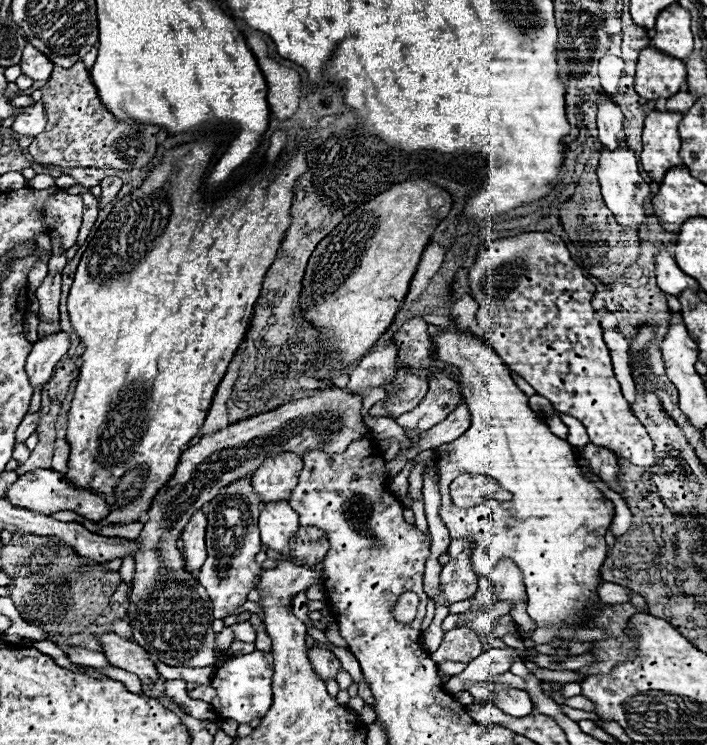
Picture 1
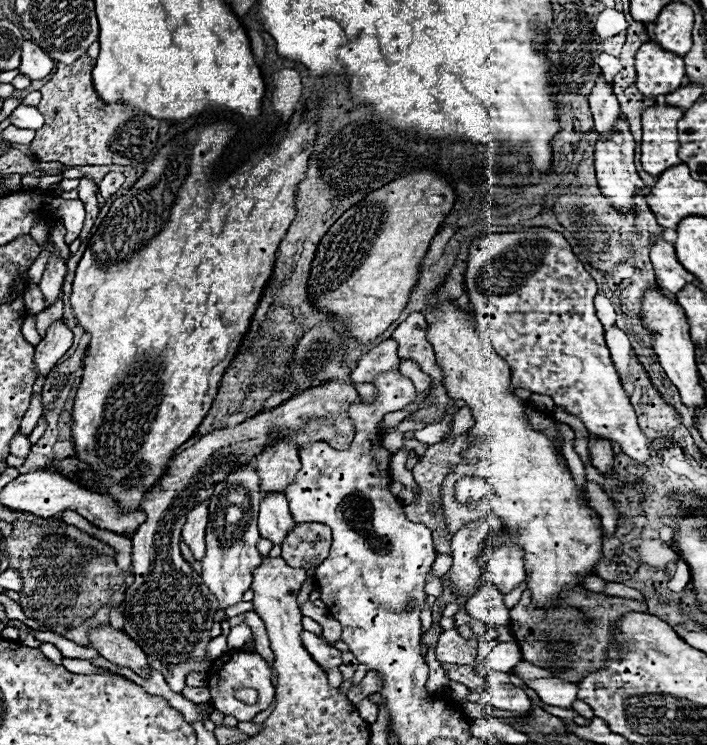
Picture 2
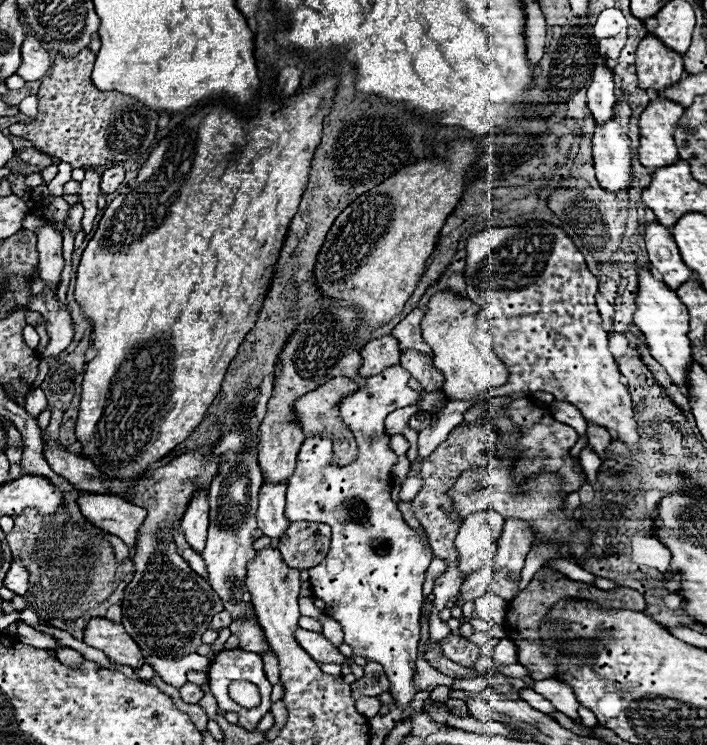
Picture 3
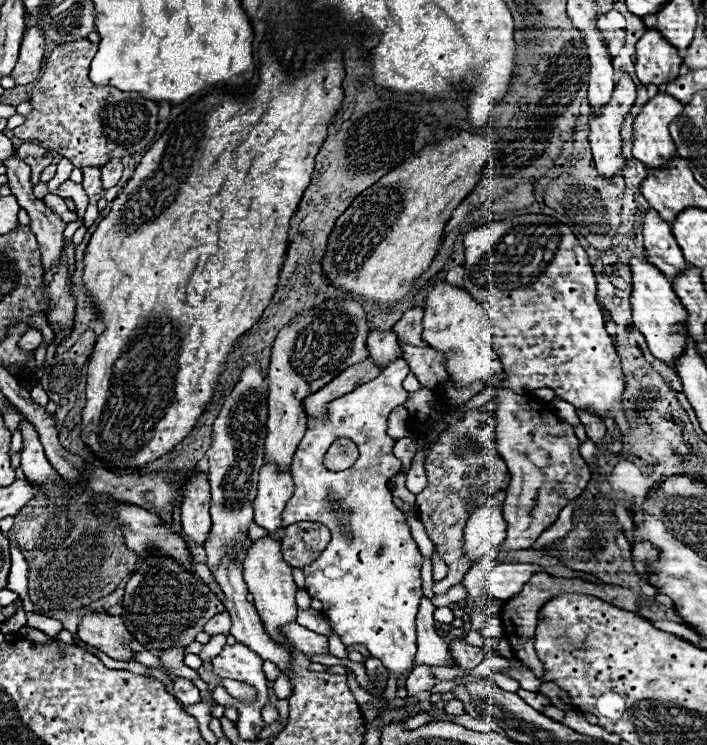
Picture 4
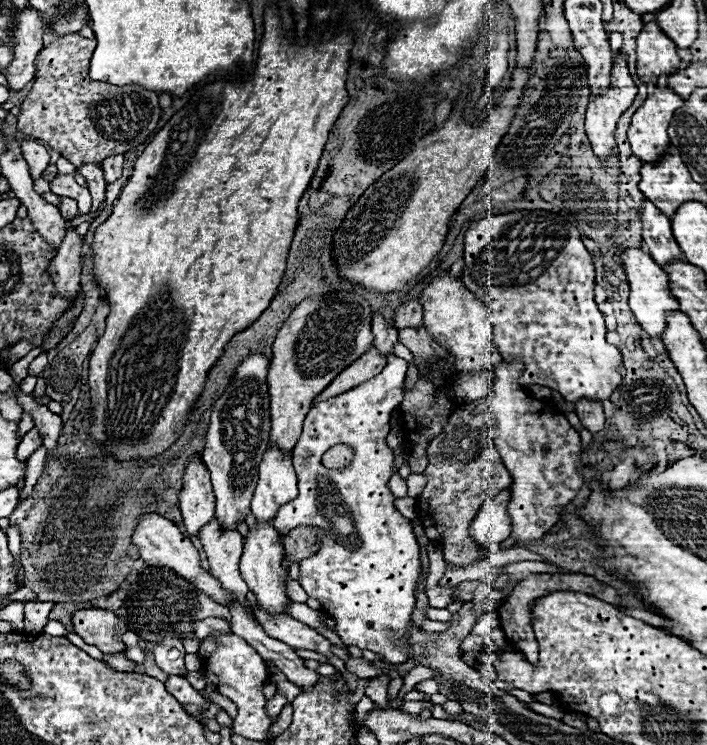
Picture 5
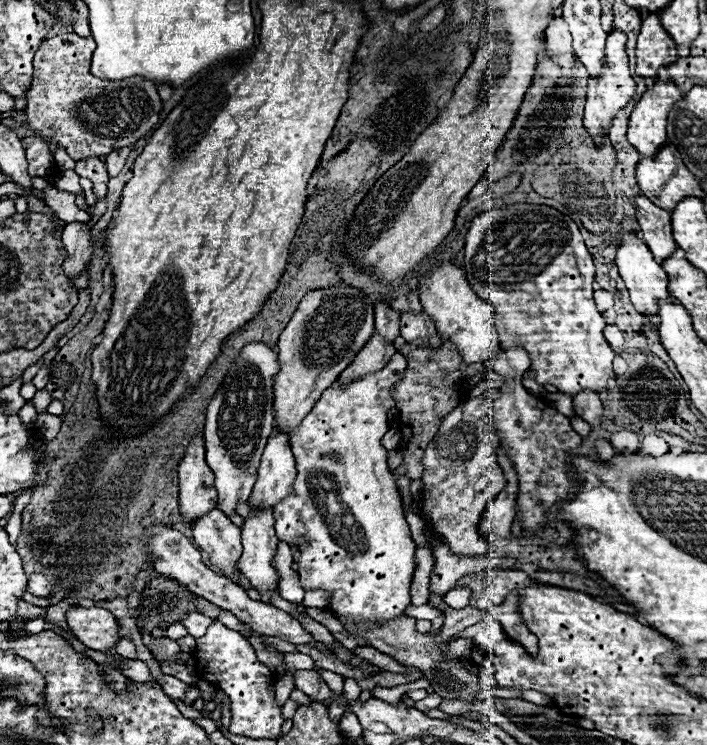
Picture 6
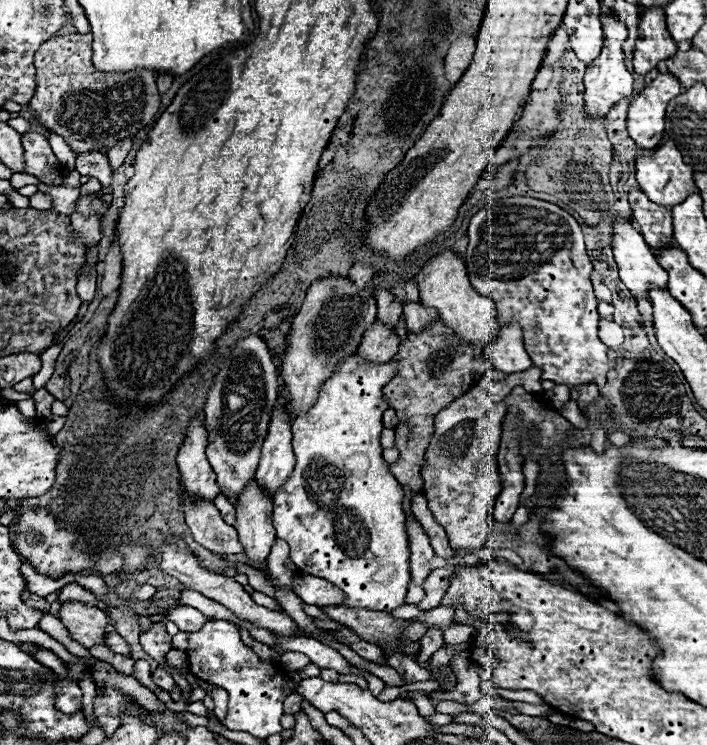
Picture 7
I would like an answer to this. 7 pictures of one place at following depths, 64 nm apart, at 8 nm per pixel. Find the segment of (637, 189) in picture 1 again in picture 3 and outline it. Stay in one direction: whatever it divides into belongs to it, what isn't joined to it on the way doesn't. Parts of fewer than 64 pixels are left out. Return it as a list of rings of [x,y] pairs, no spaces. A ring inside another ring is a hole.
[[[618,98],[614,104],[614,112],[610,120],[604,124],[596,124],[594,128],[594,138],[592,138],[592,156],[594,156],[594,168],[596,168],[596,178],[606,188],[608,192],[622,194],[628,190],[628,184],[632,180],[632,164],[630,164],[630,138],[624,134],[628,128],[628,118],[630,118],[630,102],[626,98]]]

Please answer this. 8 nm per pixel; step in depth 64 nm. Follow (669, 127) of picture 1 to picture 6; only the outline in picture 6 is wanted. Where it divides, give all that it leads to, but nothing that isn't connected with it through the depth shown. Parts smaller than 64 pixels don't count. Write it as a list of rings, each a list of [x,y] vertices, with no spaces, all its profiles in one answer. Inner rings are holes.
[[[658,80],[634,106],[628,124],[628,140],[642,156],[654,156],[664,144],[666,118],[678,98],[682,98],[682,92],[674,82]]]

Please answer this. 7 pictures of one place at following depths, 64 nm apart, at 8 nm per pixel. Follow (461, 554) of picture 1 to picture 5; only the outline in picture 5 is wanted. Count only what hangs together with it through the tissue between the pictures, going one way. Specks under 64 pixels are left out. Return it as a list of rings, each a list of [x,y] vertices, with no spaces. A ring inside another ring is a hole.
[[[508,486],[506,490],[502,490],[494,498],[490,498],[482,506],[478,516],[474,518],[470,534],[476,540],[476,544],[480,544],[482,548],[504,542],[510,536],[510,530],[512,530],[510,516],[508,516],[510,492],[512,492],[512,486]]]

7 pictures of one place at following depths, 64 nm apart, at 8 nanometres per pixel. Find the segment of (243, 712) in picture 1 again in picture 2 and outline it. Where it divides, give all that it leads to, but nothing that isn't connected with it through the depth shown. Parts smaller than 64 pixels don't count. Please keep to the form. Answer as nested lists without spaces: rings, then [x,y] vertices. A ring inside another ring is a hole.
[[[230,650],[226,654],[222,654],[220,658],[216,658],[212,662],[210,668],[210,676],[208,676],[208,688],[212,694],[212,704],[216,710],[224,712],[224,714],[232,714],[238,718],[238,722],[252,722],[256,714],[264,712],[270,702],[272,702],[272,682],[270,682],[270,668],[266,664],[266,660],[256,654],[256,652],[242,652],[242,650]],[[238,686],[248,686],[248,688],[256,688],[258,690],[258,702],[248,706],[240,700],[234,698],[234,692]]]

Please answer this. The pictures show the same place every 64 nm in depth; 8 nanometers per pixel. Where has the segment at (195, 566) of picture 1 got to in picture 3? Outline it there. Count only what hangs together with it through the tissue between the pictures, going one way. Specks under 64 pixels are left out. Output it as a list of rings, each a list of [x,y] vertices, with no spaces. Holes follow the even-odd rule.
[[[196,492],[182,516],[182,530],[186,542],[196,550],[202,552],[206,544],[208,532],[208,492]]]

